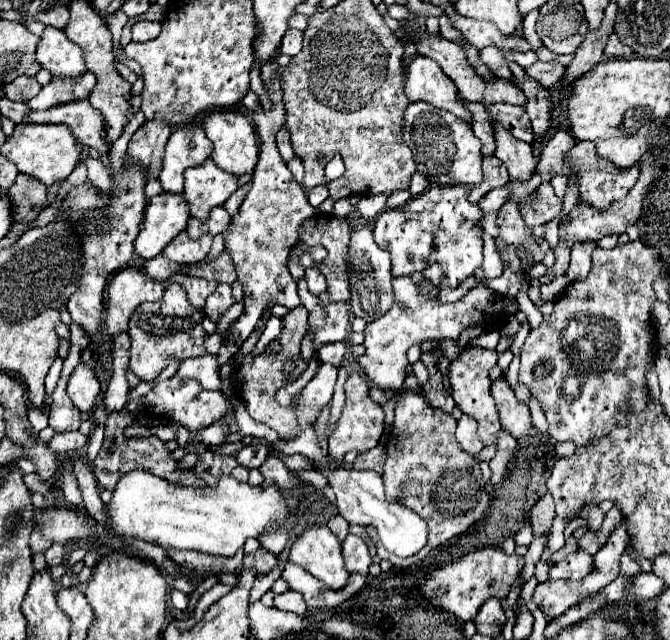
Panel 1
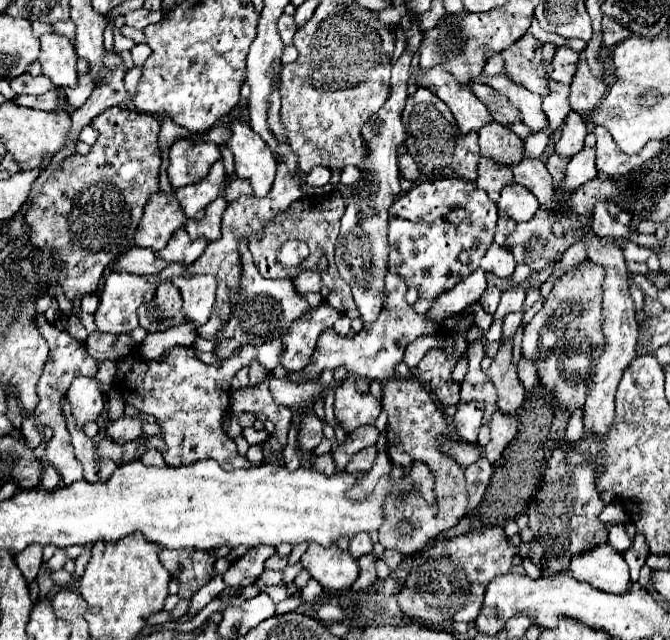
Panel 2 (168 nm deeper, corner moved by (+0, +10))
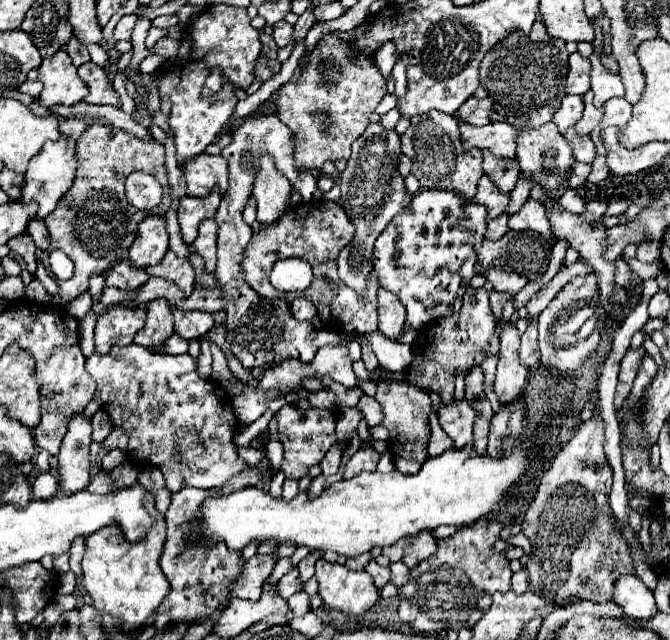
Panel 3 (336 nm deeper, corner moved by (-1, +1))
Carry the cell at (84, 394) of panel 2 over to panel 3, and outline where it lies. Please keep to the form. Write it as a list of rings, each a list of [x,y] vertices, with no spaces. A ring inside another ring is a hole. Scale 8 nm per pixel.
[[[77,414],[69,422],[69,430],[63,438],[61,452],[57,456],[59,460],[57,478],[63,494],[75,494],[87,488],[91,472],[89,444],[91,444],[91,422],[83,414]]]

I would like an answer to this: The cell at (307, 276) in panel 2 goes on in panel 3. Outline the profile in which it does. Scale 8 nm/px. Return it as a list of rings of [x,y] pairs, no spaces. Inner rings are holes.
[[[299,298],[299,300],[293,300],[293,304],[291,304],[291,314],[293,314],[293,318],[295,320],[299,320],[299,322],[303,322],[303,320],[313,320],[313,316],[317,314],[317,310],[315,310],[315,306],[309,302],[309,300],[305,300],[305,298]]]

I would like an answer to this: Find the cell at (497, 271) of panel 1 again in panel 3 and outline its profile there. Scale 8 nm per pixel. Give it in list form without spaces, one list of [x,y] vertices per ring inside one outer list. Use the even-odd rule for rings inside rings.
[[[489,268],[489,272],[485,272],[485,278],[493,284],[493,290],[507,292],[507,294],[517,294],[527,284],[527,278],[525,276],[509,274],[509,272],[493,270],[493,268]]]

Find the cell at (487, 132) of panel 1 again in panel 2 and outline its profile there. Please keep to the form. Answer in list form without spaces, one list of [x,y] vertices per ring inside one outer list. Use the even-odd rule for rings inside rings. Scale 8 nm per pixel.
[[[490,121],[478,131],[478,135],[482,155],[496,157],[496,161],[504,161],[506,165],[520,161],[524,143],[508,127],[502,127],[498,121]]]

